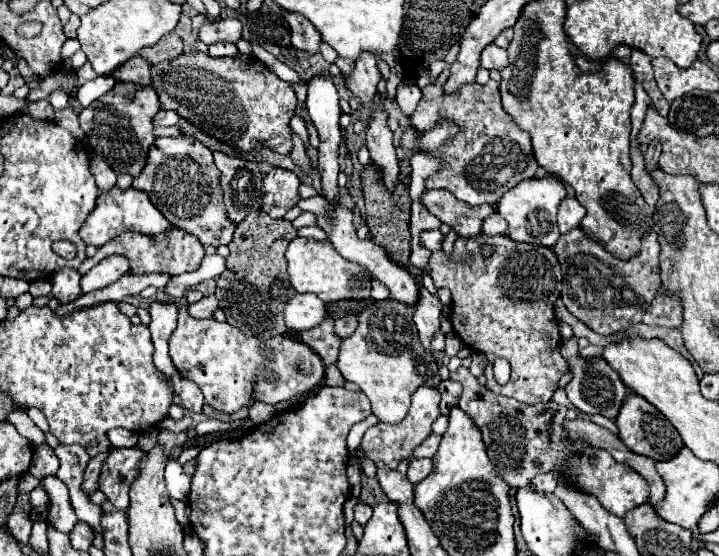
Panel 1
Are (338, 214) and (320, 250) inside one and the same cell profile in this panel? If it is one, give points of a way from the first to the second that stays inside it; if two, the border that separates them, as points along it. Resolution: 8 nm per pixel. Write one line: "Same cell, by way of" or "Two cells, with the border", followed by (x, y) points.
Two cells, with the border (326, 239), (332, 243), (334, 249), (344, 259), (364, 266), (365, 270), (368, 270), (373, 275), (373, 278)

